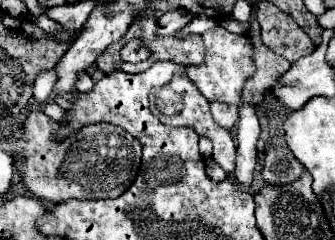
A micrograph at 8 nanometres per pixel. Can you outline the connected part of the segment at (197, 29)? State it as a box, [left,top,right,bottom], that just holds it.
[175,16,217,36]

